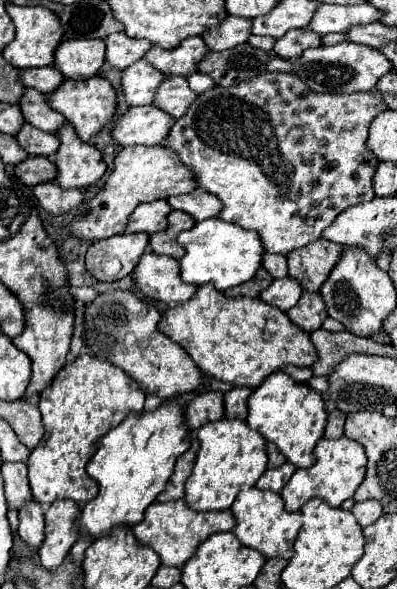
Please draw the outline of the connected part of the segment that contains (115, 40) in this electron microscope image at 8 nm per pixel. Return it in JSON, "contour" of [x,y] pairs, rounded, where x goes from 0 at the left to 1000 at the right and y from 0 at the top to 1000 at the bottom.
{"contour":[[[312,54],[277,58],[267,68],[267,105],[297,119],[322,115],[322,109],[338,109],[363,95],[373,78],[383,78],[373,68],[327,65]]]}

